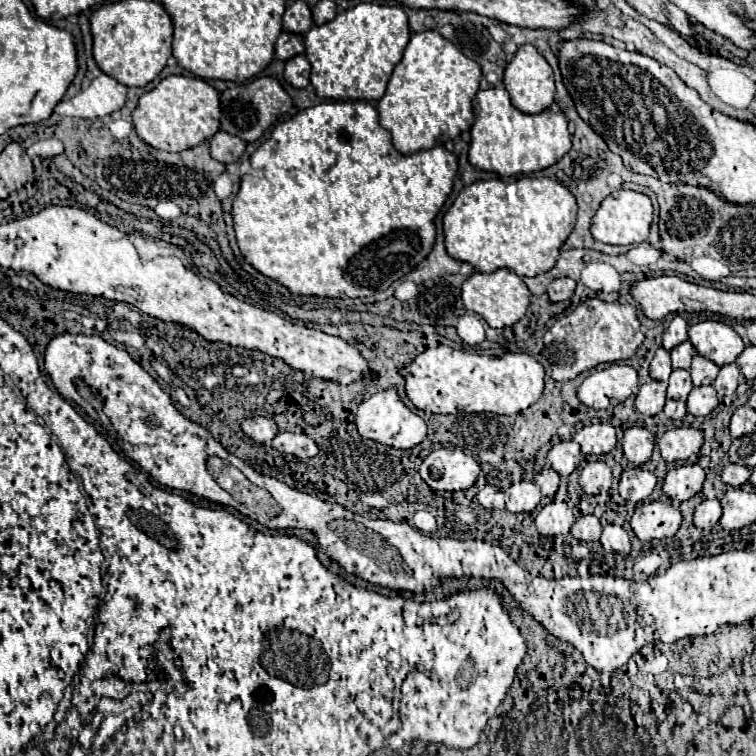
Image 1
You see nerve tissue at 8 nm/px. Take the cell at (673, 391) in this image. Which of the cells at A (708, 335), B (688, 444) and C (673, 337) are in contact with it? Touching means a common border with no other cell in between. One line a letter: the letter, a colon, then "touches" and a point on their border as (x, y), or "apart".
A: apart
B: apart
C: apart

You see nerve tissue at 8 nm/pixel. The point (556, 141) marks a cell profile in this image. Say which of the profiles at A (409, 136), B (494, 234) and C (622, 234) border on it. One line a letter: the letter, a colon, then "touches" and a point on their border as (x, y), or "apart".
A: touches (472, 109)
B: touches (502, 177)
C: apart

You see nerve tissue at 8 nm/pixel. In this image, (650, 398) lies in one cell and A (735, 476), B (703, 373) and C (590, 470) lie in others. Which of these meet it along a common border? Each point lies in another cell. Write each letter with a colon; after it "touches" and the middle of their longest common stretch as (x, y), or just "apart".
A: apart
B: apart
C: apart

